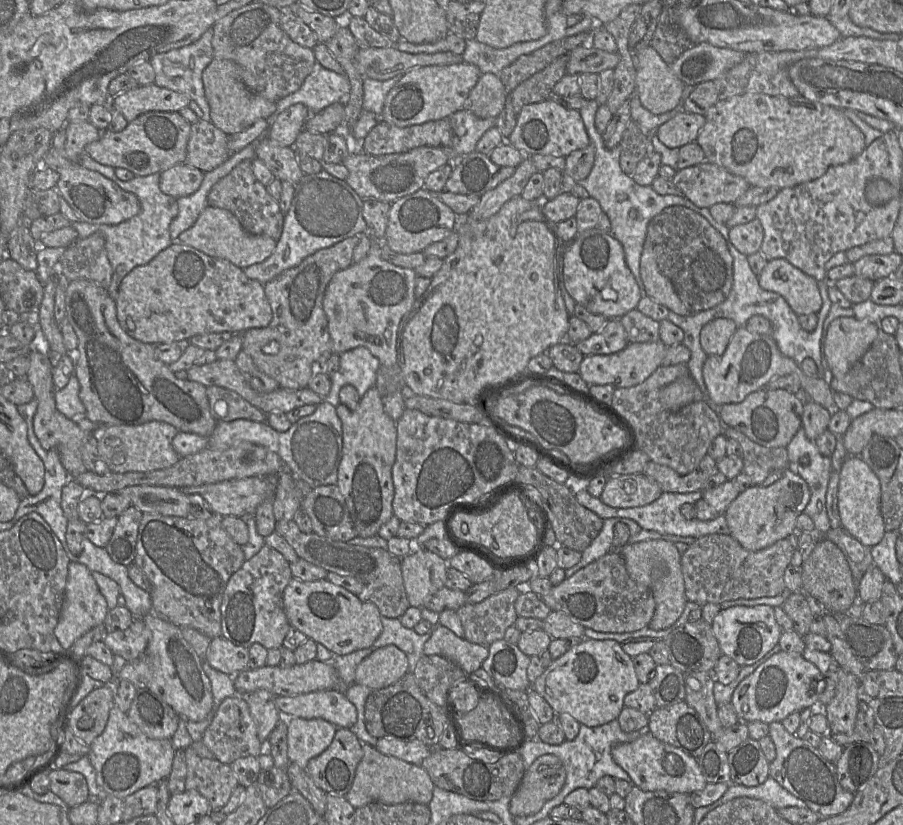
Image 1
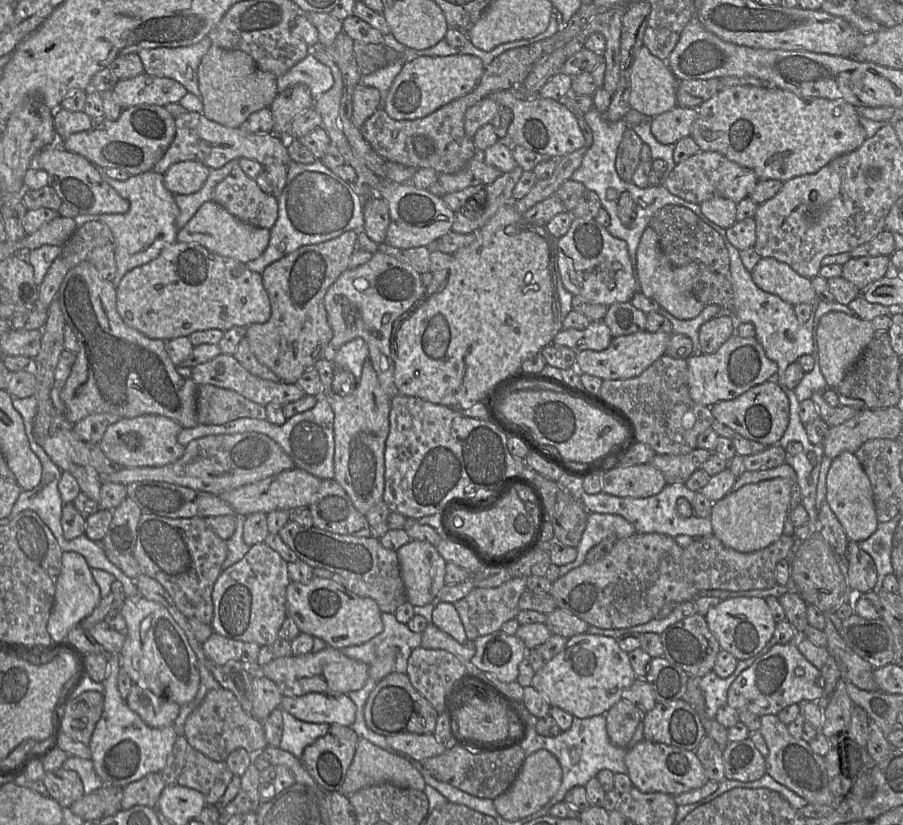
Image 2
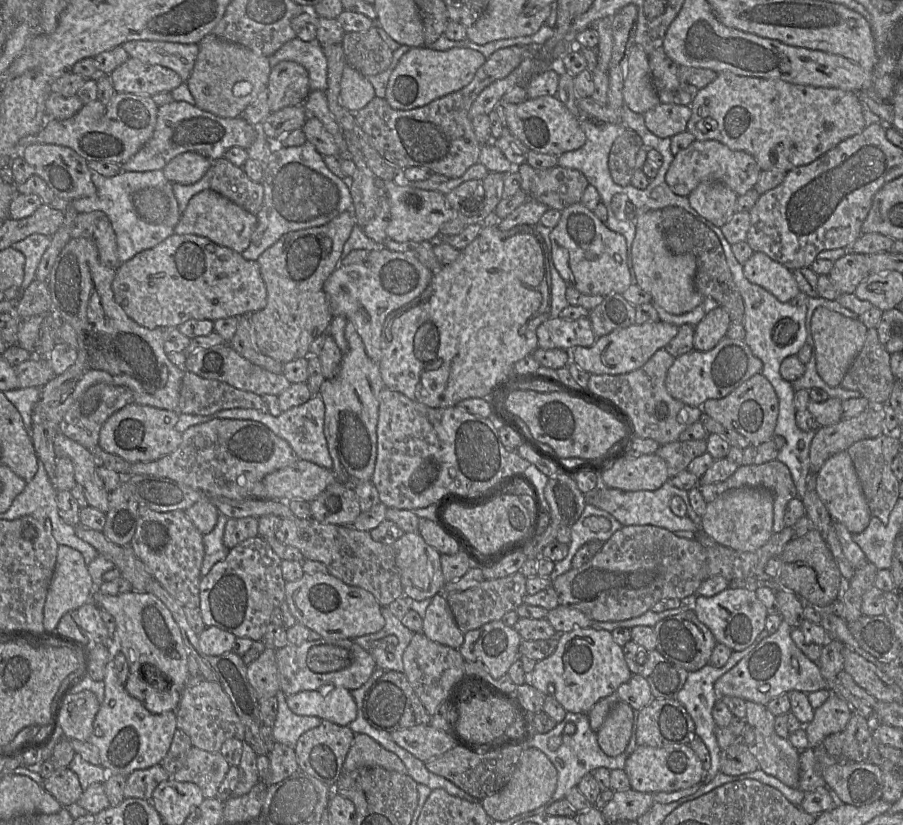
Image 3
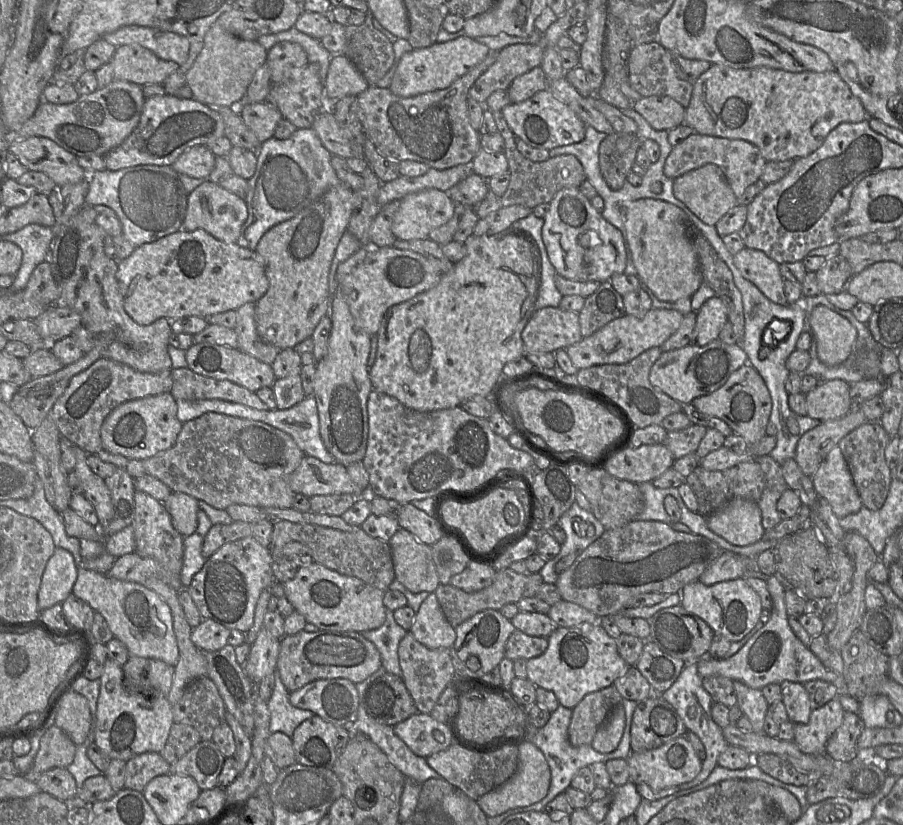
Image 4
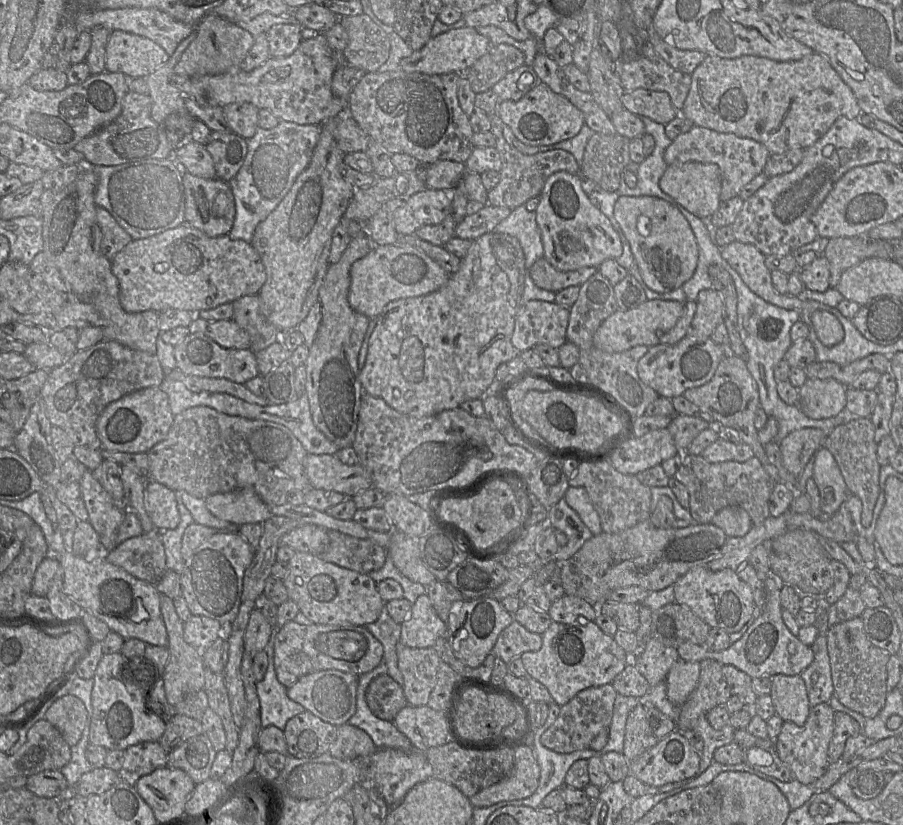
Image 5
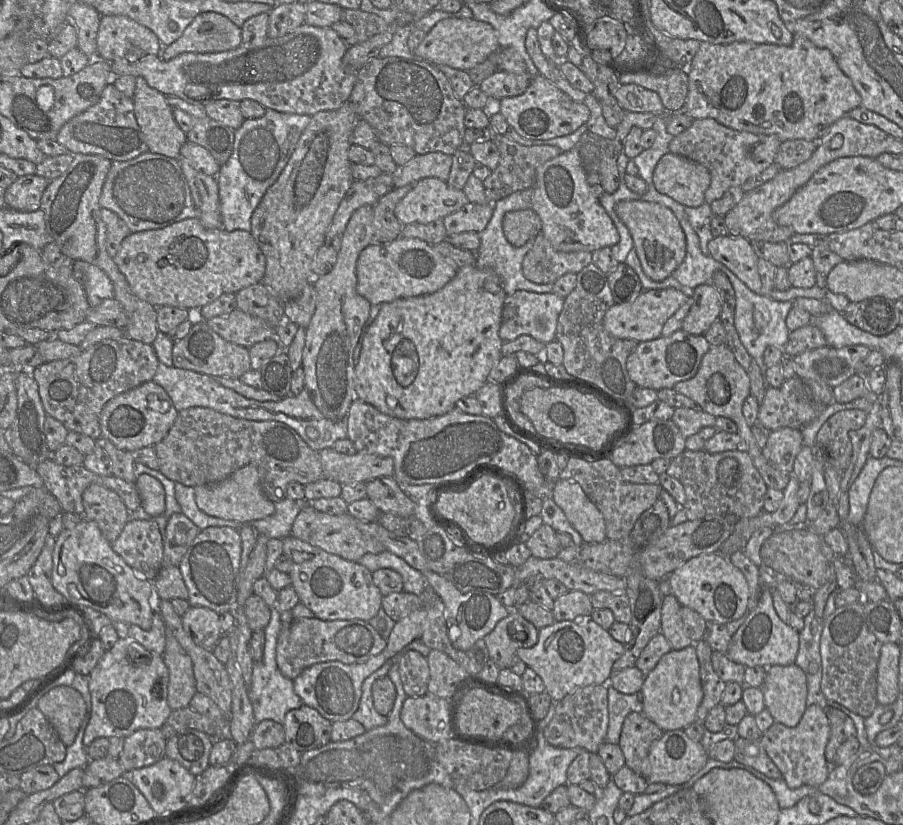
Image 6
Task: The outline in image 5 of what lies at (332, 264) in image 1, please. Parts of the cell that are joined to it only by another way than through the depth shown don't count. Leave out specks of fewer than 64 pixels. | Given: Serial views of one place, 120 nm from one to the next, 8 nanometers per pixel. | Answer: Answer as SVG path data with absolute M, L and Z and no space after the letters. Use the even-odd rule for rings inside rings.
M332 118L322 125L317 145L309 165L298 175L292 187L278 206L258 224L251 241L259 253L266 270L266 281L258 293L260 311L266 320L282 332L296 329L306 318L311 307L319 301L319 290L329 268L332 235L344 218L344 213L353 198L355 187L346 178L345 154L334 138L337 119Z

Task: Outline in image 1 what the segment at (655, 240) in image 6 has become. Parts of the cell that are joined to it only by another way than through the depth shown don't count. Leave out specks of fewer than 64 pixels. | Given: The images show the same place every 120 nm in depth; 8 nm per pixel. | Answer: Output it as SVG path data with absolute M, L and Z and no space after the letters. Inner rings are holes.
M646 239L640 259L640 275L645 292L656 303L670 311L689 316L693 313L682 303L672 282L660 271L651 242Z

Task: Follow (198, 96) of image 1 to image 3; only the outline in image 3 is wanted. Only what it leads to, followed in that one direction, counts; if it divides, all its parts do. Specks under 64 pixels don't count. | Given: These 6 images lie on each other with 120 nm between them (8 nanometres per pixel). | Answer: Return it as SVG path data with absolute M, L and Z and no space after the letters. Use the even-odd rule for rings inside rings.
M132 40L121 46L130 57L149 65L160 65L175 71L186 82L192 72L199 44L167 41Z

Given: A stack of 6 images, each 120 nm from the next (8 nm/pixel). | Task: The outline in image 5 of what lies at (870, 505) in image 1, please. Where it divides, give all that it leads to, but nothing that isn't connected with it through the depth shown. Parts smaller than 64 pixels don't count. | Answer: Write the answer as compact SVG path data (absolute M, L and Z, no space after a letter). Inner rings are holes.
M821 447L813 458L812 477L820 493L821 511L834 514L851 493L834 456L828 449Z

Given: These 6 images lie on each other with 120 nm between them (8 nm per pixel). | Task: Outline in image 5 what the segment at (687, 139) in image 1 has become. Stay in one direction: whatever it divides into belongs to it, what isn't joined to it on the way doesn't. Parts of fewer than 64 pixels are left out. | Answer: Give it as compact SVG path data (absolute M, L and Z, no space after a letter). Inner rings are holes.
M643 88L625 91L622 103L627 111L637 116L646 116L663 125L669 123L679 114L679 111L673 106L669 94L665 91L652 91Z

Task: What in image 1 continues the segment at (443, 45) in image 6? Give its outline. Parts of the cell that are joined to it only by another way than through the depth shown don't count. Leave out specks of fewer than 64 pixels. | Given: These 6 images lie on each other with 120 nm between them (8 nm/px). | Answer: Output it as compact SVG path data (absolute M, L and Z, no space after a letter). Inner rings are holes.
M464 61L450 65L414 67L404 73L388 92L381 119L398 127L407 127L448 118L466 107L470 91L481 74L476 65Z

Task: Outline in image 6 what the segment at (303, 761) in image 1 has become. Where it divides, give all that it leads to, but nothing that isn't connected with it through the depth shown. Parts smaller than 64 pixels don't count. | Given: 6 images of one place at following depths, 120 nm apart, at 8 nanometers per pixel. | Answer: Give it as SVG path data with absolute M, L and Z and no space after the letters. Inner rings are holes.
M277 608L271 609L269 624L264 629L265 646L261 662L254 662L249 686L249 700L252 704L255 724L263 720L273 720L281 725L285 722L286 713L304 705L302 699L294 691L294 680L285 677L278 669L276 647L279 632L282 628L281 613Z

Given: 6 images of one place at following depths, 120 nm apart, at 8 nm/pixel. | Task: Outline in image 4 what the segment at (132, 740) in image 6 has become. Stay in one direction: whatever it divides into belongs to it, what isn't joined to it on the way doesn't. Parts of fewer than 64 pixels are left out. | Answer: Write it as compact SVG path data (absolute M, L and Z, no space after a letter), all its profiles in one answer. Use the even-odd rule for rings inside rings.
M145 752L126 762L124 788L143 792L147 783L156 776L168 774L170 764L157 752Z

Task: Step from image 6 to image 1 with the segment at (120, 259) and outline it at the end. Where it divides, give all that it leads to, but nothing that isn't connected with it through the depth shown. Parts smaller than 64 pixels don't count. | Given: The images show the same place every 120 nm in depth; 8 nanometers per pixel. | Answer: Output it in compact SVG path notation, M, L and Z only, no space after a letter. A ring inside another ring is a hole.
M173 242L149 263L131 270L123 278L115 302L122 329L132 338L154 346L208 333L242 334L252 328L267 327L272 320L272 309L262 283L249 279L242 268L225 259L208 256L179 242Z

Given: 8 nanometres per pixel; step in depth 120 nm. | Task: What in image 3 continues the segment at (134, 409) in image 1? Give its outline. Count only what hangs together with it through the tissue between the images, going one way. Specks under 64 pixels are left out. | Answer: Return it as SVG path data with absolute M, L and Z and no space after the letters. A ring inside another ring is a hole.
M71 238L58 255L48 279L52 311L64 324L74 329L78 340L75 363L64 373L53 376L41 389L40 399L32 412L32 423L51 421L56 424L64 417L72 403L89 387L106 383L131 390L133 403L178 412L180 388L184 372L167 357L164 342L170 329L159 327L149 330L130 319L115 301L112 283L117 269L102 265L96 244L88 238Z

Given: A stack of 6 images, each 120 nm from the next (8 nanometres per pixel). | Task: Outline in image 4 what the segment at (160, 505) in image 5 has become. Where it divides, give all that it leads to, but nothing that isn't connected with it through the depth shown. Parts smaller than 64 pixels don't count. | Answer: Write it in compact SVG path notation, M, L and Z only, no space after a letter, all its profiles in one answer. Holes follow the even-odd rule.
M173 491L163 502L173 527L183 536L193 534L198 526L198 500L188 494Z

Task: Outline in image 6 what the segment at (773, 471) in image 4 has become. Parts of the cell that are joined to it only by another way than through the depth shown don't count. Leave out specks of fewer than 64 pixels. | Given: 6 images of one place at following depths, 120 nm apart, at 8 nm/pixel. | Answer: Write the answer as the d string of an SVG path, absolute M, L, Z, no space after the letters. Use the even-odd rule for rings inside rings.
M684 450L670 461L666 473L684 487L686 503L683 510L688 520L707 515L733 514L737 518L753 518L764 510L768 486L747 452L736 450L708 453L705 450Z

